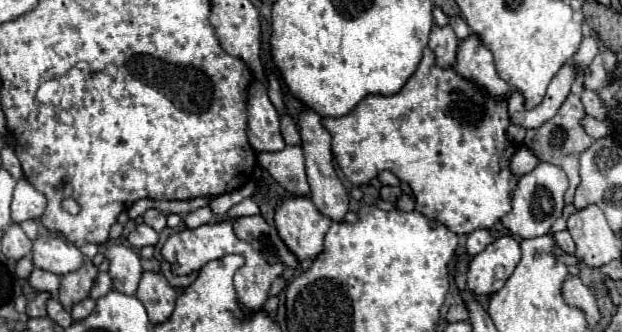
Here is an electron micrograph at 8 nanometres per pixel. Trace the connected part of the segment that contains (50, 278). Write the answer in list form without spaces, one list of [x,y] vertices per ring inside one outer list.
[[[34,269],[28,281],[34,291],[48,291],[52,295],[56,295],[58,287],[60,287],[60,277],[54,273],[48,273],[44,269]]]

